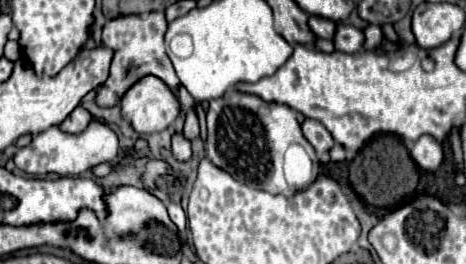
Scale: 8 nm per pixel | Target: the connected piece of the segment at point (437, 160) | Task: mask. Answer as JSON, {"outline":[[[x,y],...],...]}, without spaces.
{"outline":[[[430,136],[418,138],[410,148],[410,156],[418,164],[418,168],[422,168],[422,172],[426,172],[426,174],[434,172],[442,164],[442,158],[444,158],[442,146]]]}

